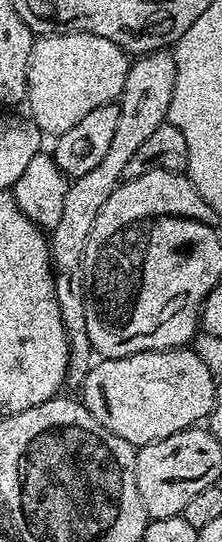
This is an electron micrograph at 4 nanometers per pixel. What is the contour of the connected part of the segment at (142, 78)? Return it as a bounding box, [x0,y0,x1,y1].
[48,50,175,390]

